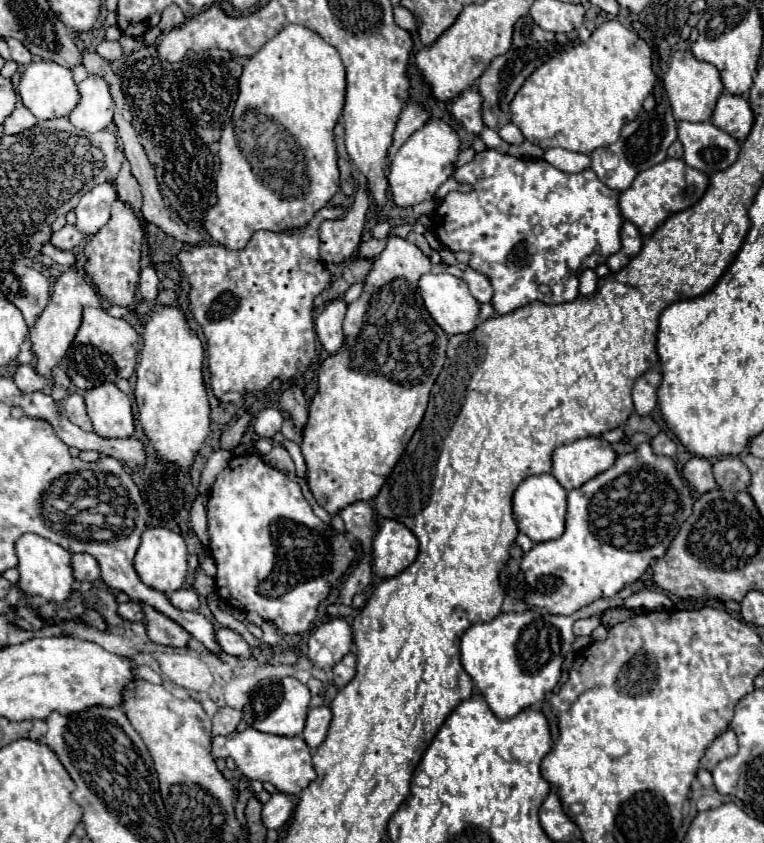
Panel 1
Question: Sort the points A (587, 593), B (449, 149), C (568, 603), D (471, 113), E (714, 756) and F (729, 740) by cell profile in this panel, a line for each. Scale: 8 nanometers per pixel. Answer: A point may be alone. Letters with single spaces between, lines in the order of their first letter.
A C
B
D
E F

